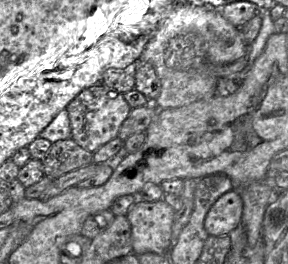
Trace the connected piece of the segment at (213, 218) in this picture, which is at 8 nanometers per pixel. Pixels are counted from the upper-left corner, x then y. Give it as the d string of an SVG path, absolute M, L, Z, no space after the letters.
M237 189L224 193L208 211L204 226L211 236L229 235L241 225L243 200Z

